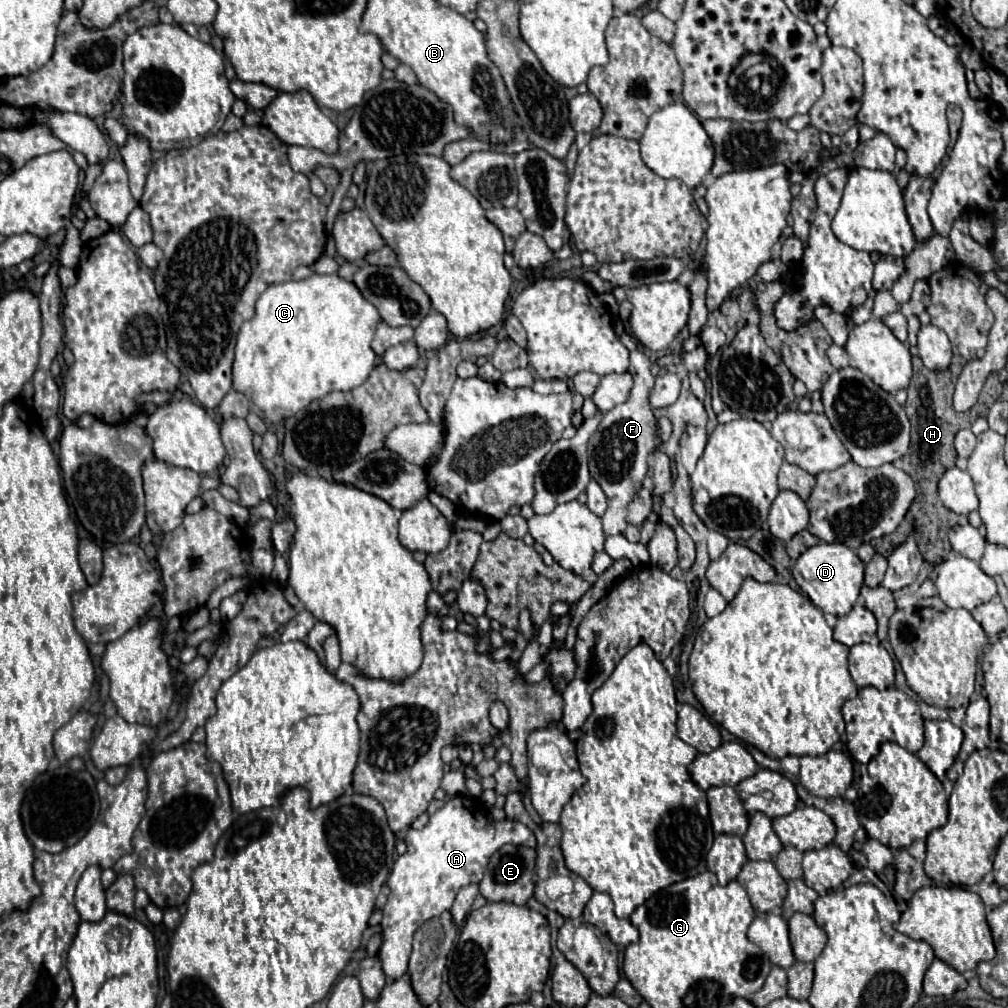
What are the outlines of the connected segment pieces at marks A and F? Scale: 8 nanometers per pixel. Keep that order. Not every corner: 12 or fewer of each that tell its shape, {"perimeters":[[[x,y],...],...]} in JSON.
{"perimeters":[[[453,797],[387,879],[385,975],[407,973],[423,921],[479,883],[505,843],[535,847],[519,821],[489,821]],[[626,332],[633,389],[589,439],[589,473],[609,499],[607,537],[647,475],[659,429],[651,361]]]}

